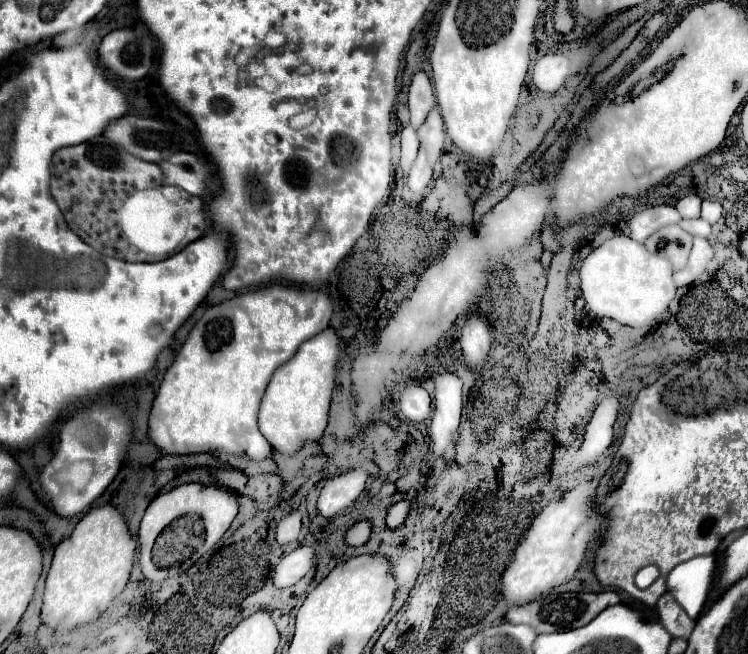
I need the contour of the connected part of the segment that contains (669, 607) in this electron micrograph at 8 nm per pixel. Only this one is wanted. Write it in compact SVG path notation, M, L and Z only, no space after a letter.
M664 594L658 604L658 614L660 614L660 622L664 624L664 628L674 636L674 638L688 638L694 630L694 620L688 618L688 614L684 614L684 610L676 604L676 600L670 594Z

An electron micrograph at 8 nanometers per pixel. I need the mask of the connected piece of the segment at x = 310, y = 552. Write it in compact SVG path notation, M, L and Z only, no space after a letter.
M300 546L300 548L292 550L274 568L274 572L272 572L274 586L286 588L286 586L296 584L310 570L314 570L316 564L318 564L318 554L316 554L316 550L312 546Z

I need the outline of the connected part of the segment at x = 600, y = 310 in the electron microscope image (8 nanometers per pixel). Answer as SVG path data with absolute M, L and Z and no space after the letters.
M614 236L588 254L580 268L580 290L596 316L606 316L632 328L654 322L668 310L668 304L676 294L670 262L650 254L644 244L634 242L628 236Z

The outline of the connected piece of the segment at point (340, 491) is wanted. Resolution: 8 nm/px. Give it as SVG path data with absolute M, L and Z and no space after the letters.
M354 468L346 474L328 480L318 498L318 512L324 518L332 518L350 508L364 492L366 478L368 474L362 468Z

